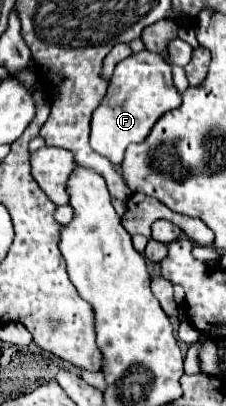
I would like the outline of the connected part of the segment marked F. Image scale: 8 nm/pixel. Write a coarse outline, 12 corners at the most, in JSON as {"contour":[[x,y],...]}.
{"contour":[[140,51],[114,69],[90,145],[120,165],[182,97],[170,63]]}

